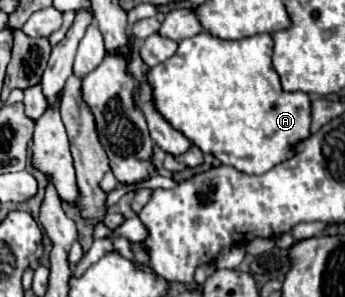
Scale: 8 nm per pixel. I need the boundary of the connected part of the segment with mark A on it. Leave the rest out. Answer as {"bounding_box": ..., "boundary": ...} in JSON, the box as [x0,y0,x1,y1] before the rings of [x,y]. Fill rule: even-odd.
{"bounding_box":[146,31,310,175],"boundary":[[[204,31],[204,33],[198,33],[196,37],[180,41],[176,53],[170,59],[166,59],[164,63],[158,63],[146,71],[146,81],[148,81],[148,85],[152,85],[154,107],[176,131],[180,131],[182,135],[186,135],[186,139],[190,139],[196,147],[200,147],[202,153],[212,153],[224,165],[230,165],[230,167],[234,167],[242,173],[248,173],[248,175],[262,175],[262,173],[270,171],[274,165],[294,157],[296,145],[300,141],[304,141],[306,137],[310,137],[310,131],[308,131],[310,129],[310,97],[306,93],[288,93],[282,89],[282,85],[278,81],[278,73],[274,73],[274,67],[272,67],[272,45],[274,45],[274,41],[268,33],[252,35],[252,37],[246,37],[240,41],[226,41],[226,39],[212,37],[210,33]]]}

